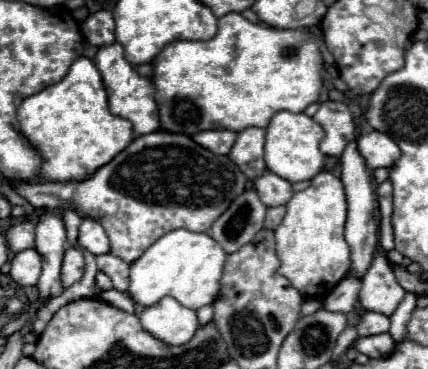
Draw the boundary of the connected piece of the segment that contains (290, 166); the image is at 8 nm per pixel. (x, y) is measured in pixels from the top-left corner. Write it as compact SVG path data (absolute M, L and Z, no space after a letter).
M278 111L266 129L266 143L264 143L266 167L290 183L312 179L316 173L320 173L324 169L326 155L320 153L320 149L318 149L322 137L324 137L324 131L312 117L308 117L304 113Z

